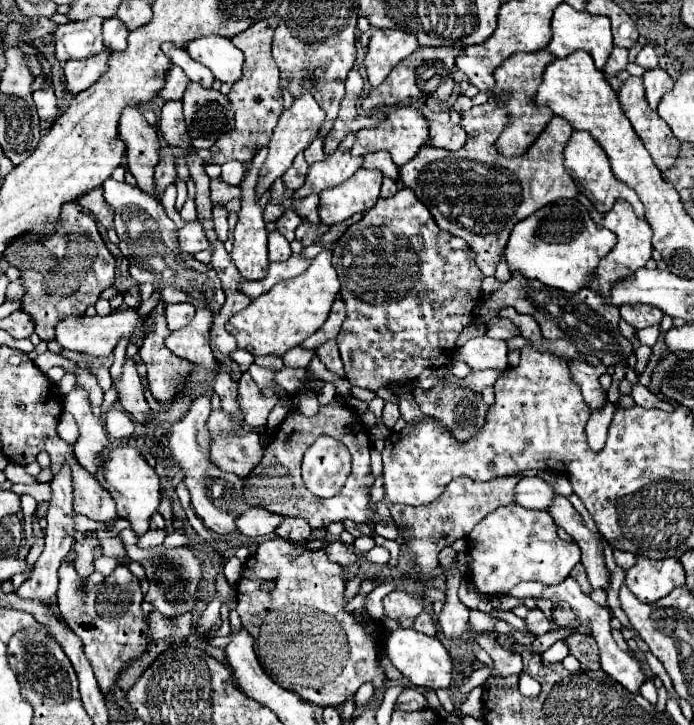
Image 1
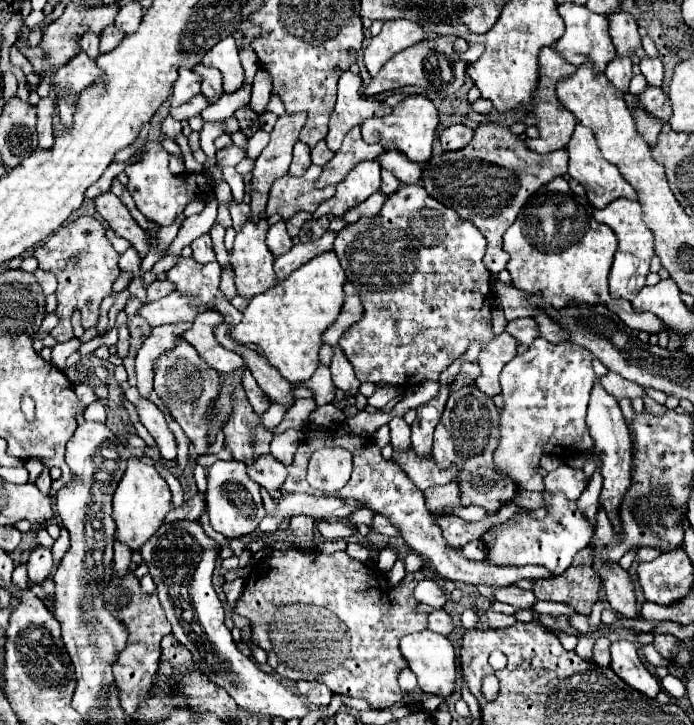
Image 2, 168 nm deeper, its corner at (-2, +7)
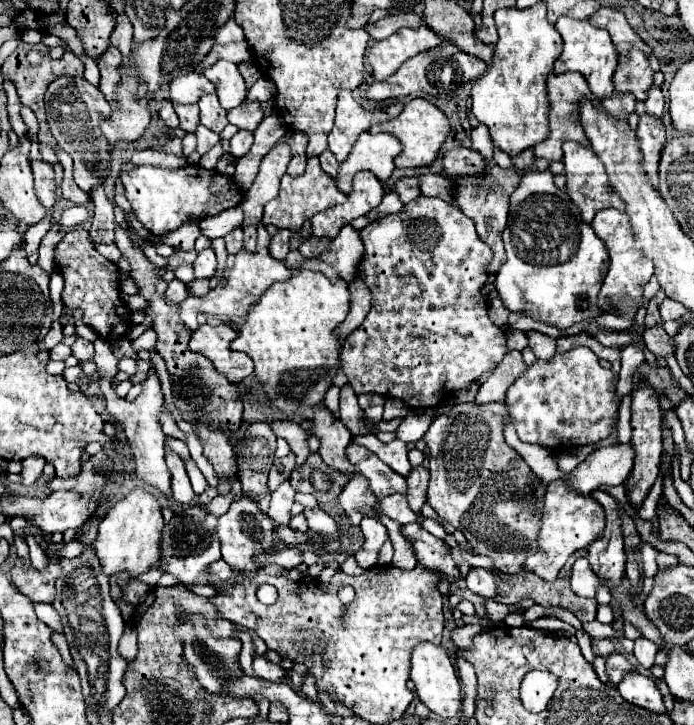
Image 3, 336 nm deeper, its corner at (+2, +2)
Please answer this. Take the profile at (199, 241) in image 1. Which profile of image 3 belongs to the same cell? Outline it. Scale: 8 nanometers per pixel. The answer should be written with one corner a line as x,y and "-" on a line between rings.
204,249
202,253
198,253
196,261
194,261
194,271
198,279
212,279
216,273
216,255
212,249

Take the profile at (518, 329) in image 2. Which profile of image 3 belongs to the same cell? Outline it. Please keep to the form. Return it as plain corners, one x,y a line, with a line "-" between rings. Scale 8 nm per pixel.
530,331
528,333
528,341
530,341
530,349
534,351
534,355
542,361
550,361
556,355
556,339

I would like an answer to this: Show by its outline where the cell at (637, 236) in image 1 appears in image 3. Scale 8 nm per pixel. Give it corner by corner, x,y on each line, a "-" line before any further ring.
602,209
596,213
596,217
592,221
592,229
604,241
608,255
610,255
610,267
608,267
604,285
598,293
598,307
604,313
632,319
636,315
636,311
640,309
644,285
654,275
652,265
650,265
650,261
646,261
642,257
642,253
638,253
638,249
634,249
634,235
630,233
630,221
628,221
626,213
620,213
616,209

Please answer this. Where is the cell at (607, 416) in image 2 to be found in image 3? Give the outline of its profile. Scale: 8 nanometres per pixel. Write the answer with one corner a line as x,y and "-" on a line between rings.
594,491
592,497
606,511
606,529
604,535
588,547
588,555
590,555
588,561
590,561
590,569
596,573
600,583
606,585
610,591
614,591
624,579
624,565
626,565
620,513
616,499
610,497
608,493

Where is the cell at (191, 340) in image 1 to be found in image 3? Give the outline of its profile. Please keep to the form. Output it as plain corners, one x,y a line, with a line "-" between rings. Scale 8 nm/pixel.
206,323
206,325
200,325
200,327
192,333
190,349
206,355
206,357
214,363
214,367
216,367
220,373
224,373
232,383
240,383
240,381
244,381
248,375
252,375
254,363
252,363
252,359
250,359
246,353
238,353
238,351
232,351
232,349
230,349
230,343
234,341
234,337
238,337
238,331
236,331
230,323
222,323
222,325
216,325
216,327
212,327
212,325

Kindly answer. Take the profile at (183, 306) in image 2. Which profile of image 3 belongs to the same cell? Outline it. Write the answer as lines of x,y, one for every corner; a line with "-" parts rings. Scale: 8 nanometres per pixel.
264,225
258,227
258,251
256,253
248,253
248,251
240,251
236,255
236,265
230,273
228,279
222,279
216,289
212,289
206,297
188,297
184,303
180,303
180,317
182,321
194,331
196,329
196,315
198,313
208,313
208,315
218,315
218,317
226,317
226,319
244,319
250,311
250,307
254,305
254,301
260,299
260,295
274,285
276,281
286,281
292,277
292,271
286,269
284,261
278,261
270,255
268,245
270,245
270,235
266,231

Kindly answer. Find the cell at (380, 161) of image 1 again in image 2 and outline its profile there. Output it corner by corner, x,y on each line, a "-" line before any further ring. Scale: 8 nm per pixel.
388,150
378,158
380,166
390,170
402,184
418,184
420,182
420,174
422,174
422,166
416,162
410,162
408,158
404,158
400,152
396,150

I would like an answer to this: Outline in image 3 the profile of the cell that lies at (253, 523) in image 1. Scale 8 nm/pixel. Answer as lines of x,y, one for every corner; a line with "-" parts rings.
392,493
390,497
382,499
382,503
380,503
380,513
388,515
390,519
400,521
402,525
412,523
412,521
416,521
416,519
418,519
418,515
416,515
414,511
410,511
410,509
408,509
406,495
402,495
402,493

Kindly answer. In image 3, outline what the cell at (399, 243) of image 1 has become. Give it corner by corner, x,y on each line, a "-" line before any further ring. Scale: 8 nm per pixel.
420,195
404,205
396,215
376,219
362,229
366,257
358,279
366,279
374,297
364,323
354,329
340,351
340,365
356,395
378,393
382,397
406,399
412,409
438,407
442,397
478,381
484,371
494,369
506,349
506,333
488,317
488,303
482,287
488,279
486,265
492,261
492,249
478,237
474,223
454,205
442,199

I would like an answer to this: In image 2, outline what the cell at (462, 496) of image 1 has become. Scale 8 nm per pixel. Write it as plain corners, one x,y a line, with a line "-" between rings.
458,480
446,484
446,486
438,486
438,488
428,488
424,492
424,498
426,498
426,508
436,516
444,516
448,508
462,508
462,502
460,502
460,484

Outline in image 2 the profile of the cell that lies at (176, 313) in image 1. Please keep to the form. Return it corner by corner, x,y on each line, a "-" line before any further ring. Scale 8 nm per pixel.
174,322
174,324
164,324
158,326
150,332
150,336
144,340
142,348
138,350
138,390
142,392
142,396
148,398
150,390
152,390
152,362
156,356
160,356
162,352
170,350
176,342
176,338
180,336
182,330
188,330
190,322

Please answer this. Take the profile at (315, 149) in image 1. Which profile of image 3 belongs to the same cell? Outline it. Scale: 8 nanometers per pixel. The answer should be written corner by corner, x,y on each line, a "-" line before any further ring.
324,151
324,153
320,155
320,165
322,165
324,173
328,173
332,179
336,179
338,169
340,169
340,163
336,161
336,157
334,157
330,151

